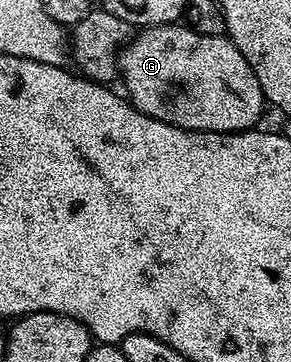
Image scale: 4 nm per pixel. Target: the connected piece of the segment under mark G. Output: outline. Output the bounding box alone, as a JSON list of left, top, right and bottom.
[119,23,265,133]

